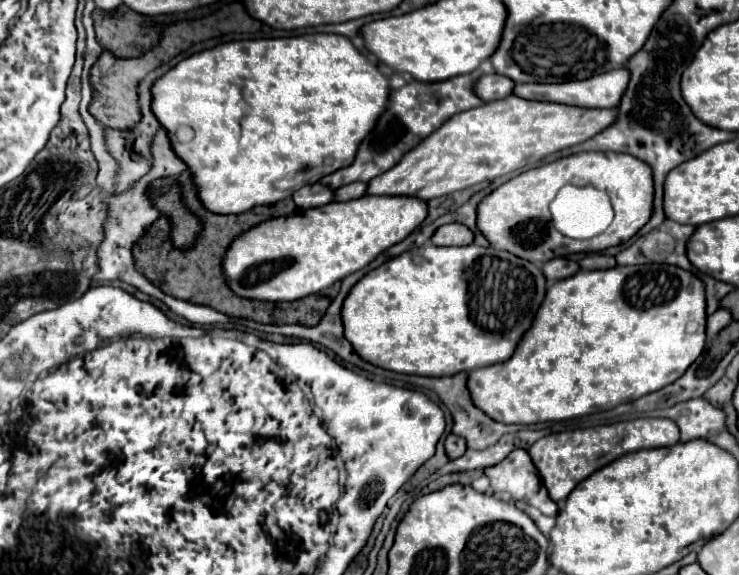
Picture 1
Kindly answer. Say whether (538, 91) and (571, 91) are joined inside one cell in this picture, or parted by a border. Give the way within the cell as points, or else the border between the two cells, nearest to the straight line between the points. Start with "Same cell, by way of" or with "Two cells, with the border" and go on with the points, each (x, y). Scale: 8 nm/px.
Same cell, by way of (555, 89)

